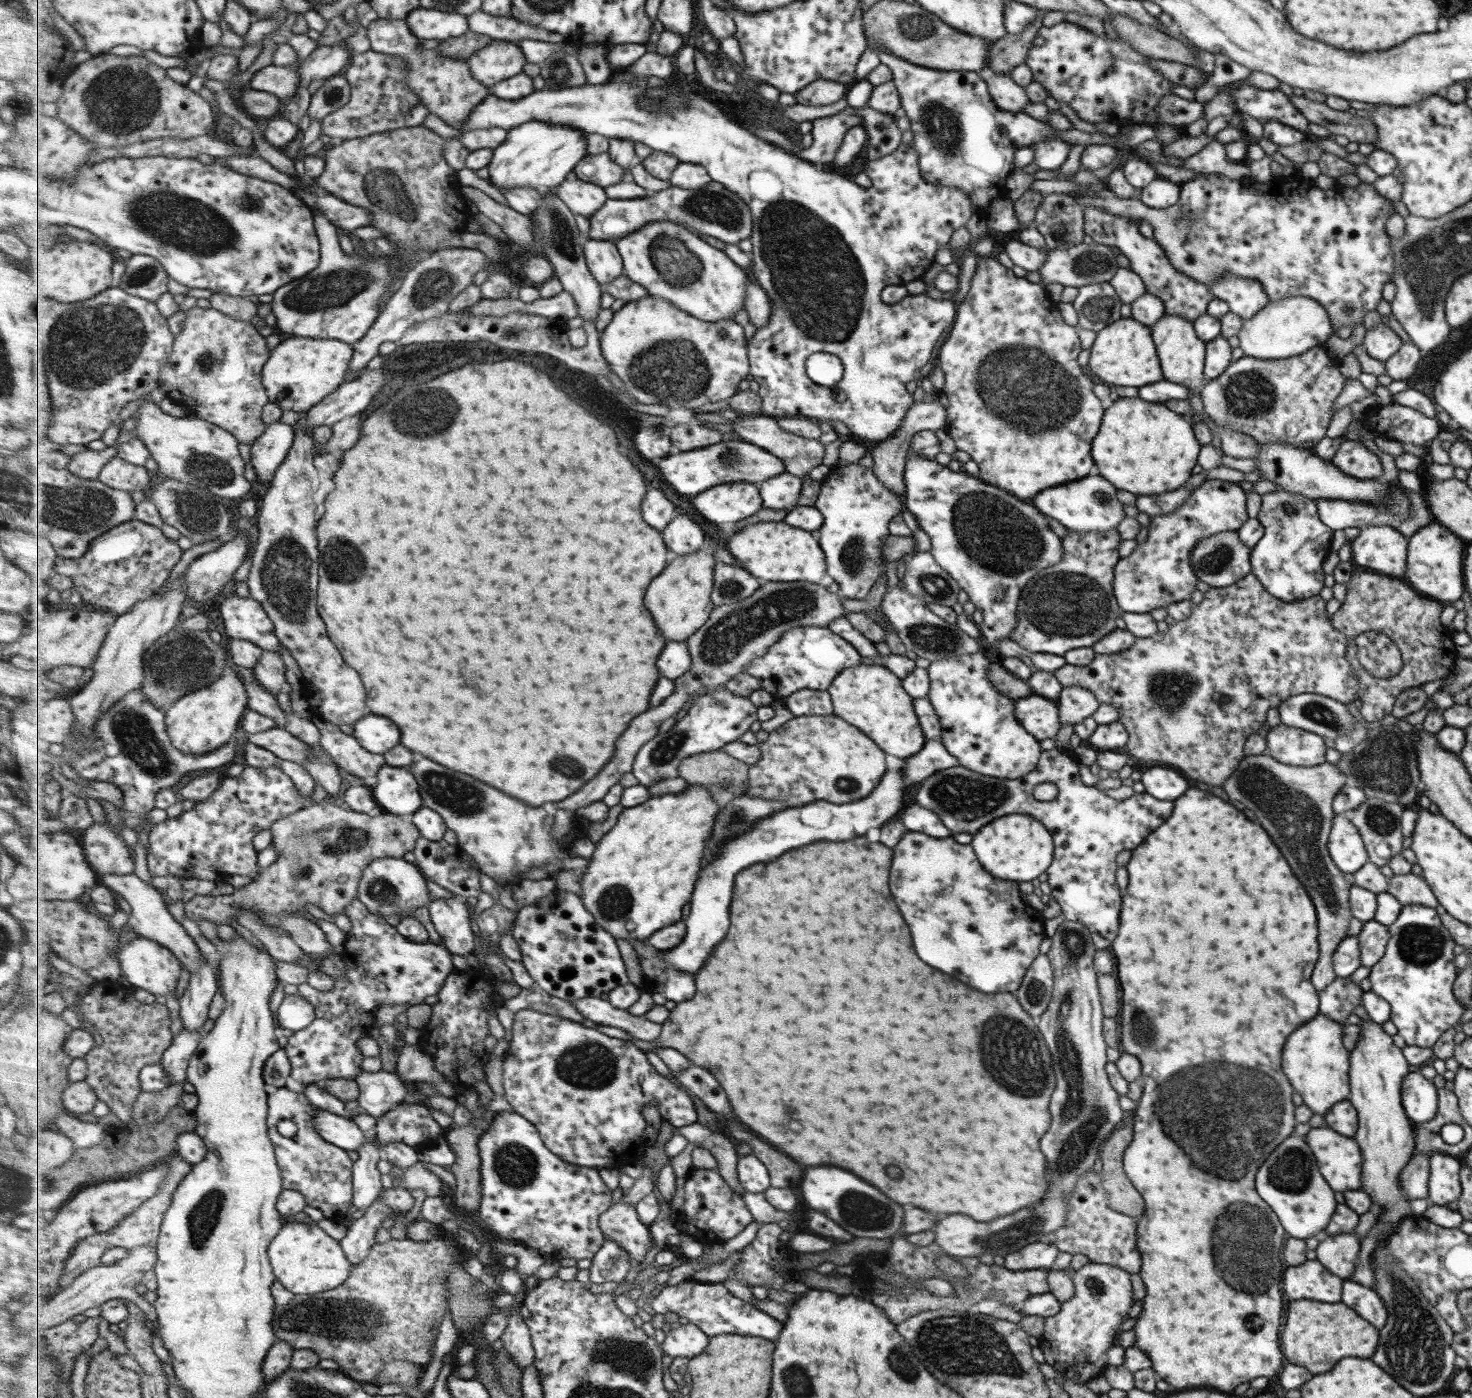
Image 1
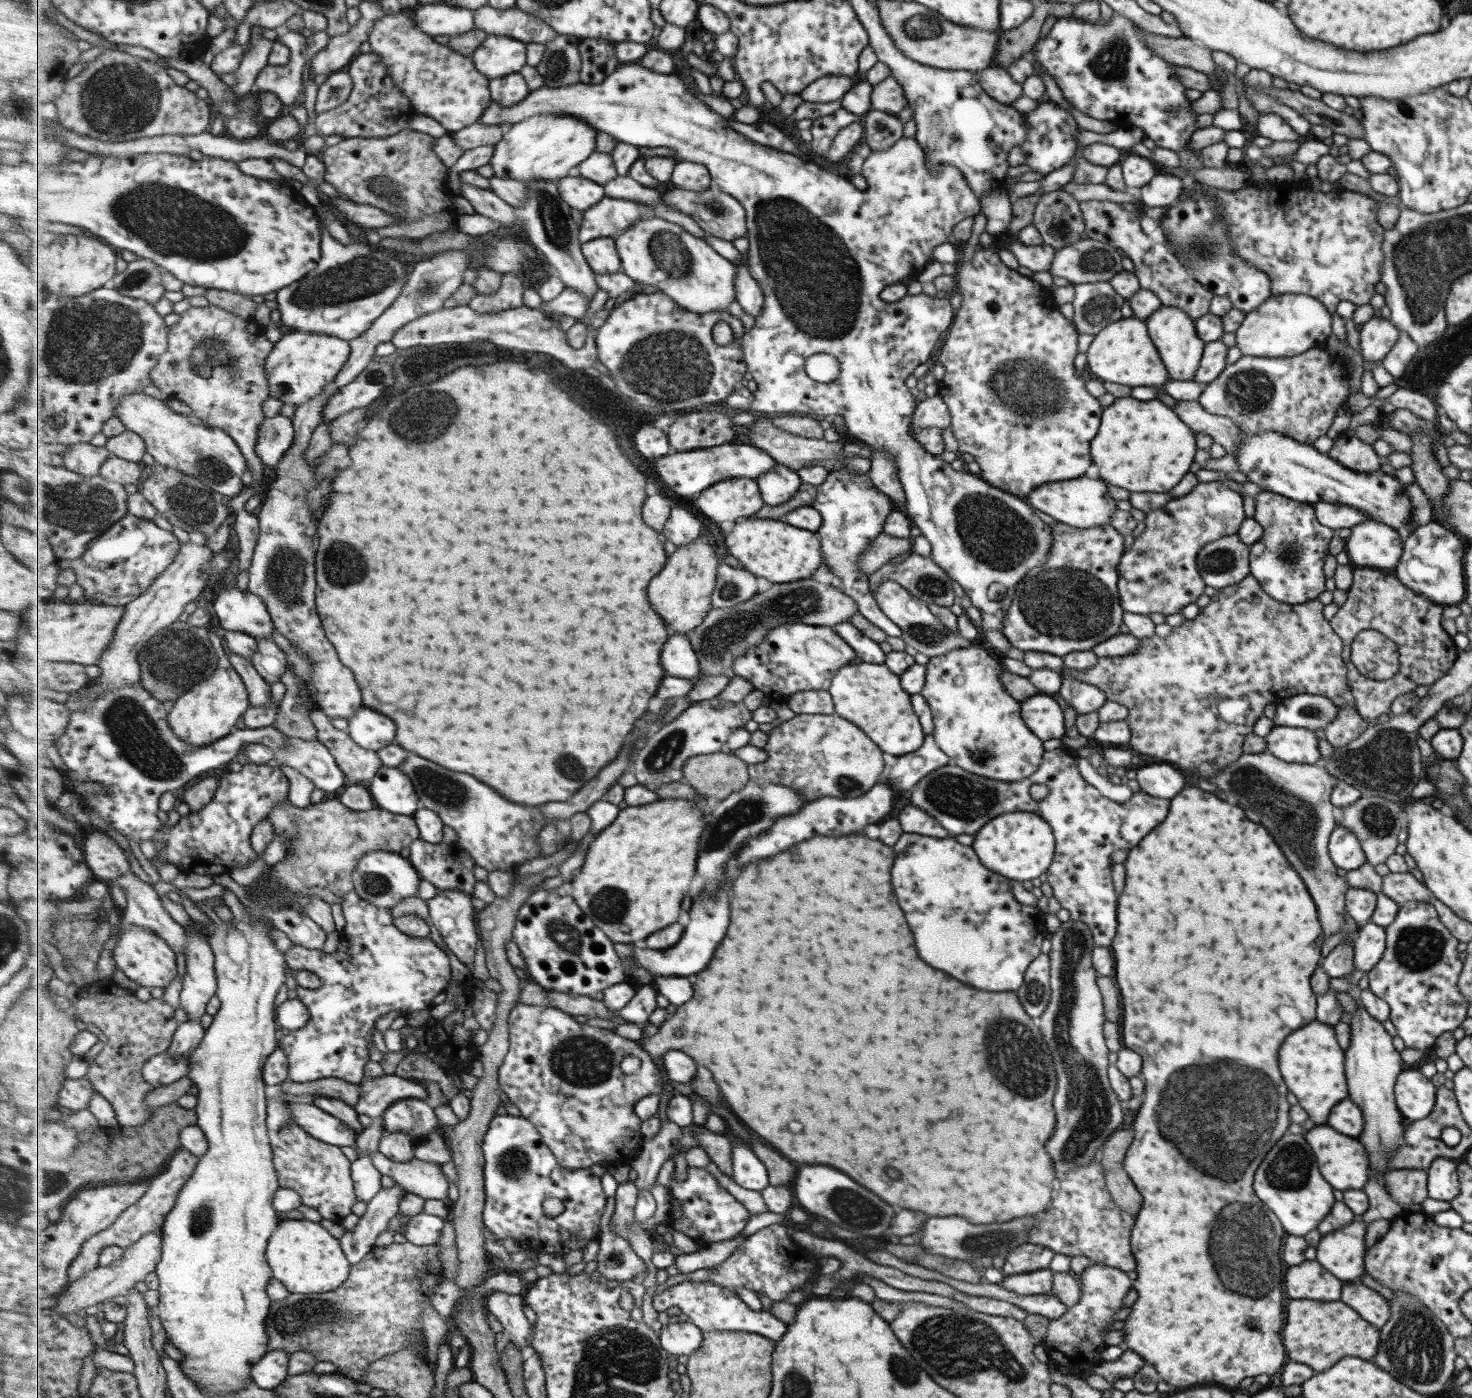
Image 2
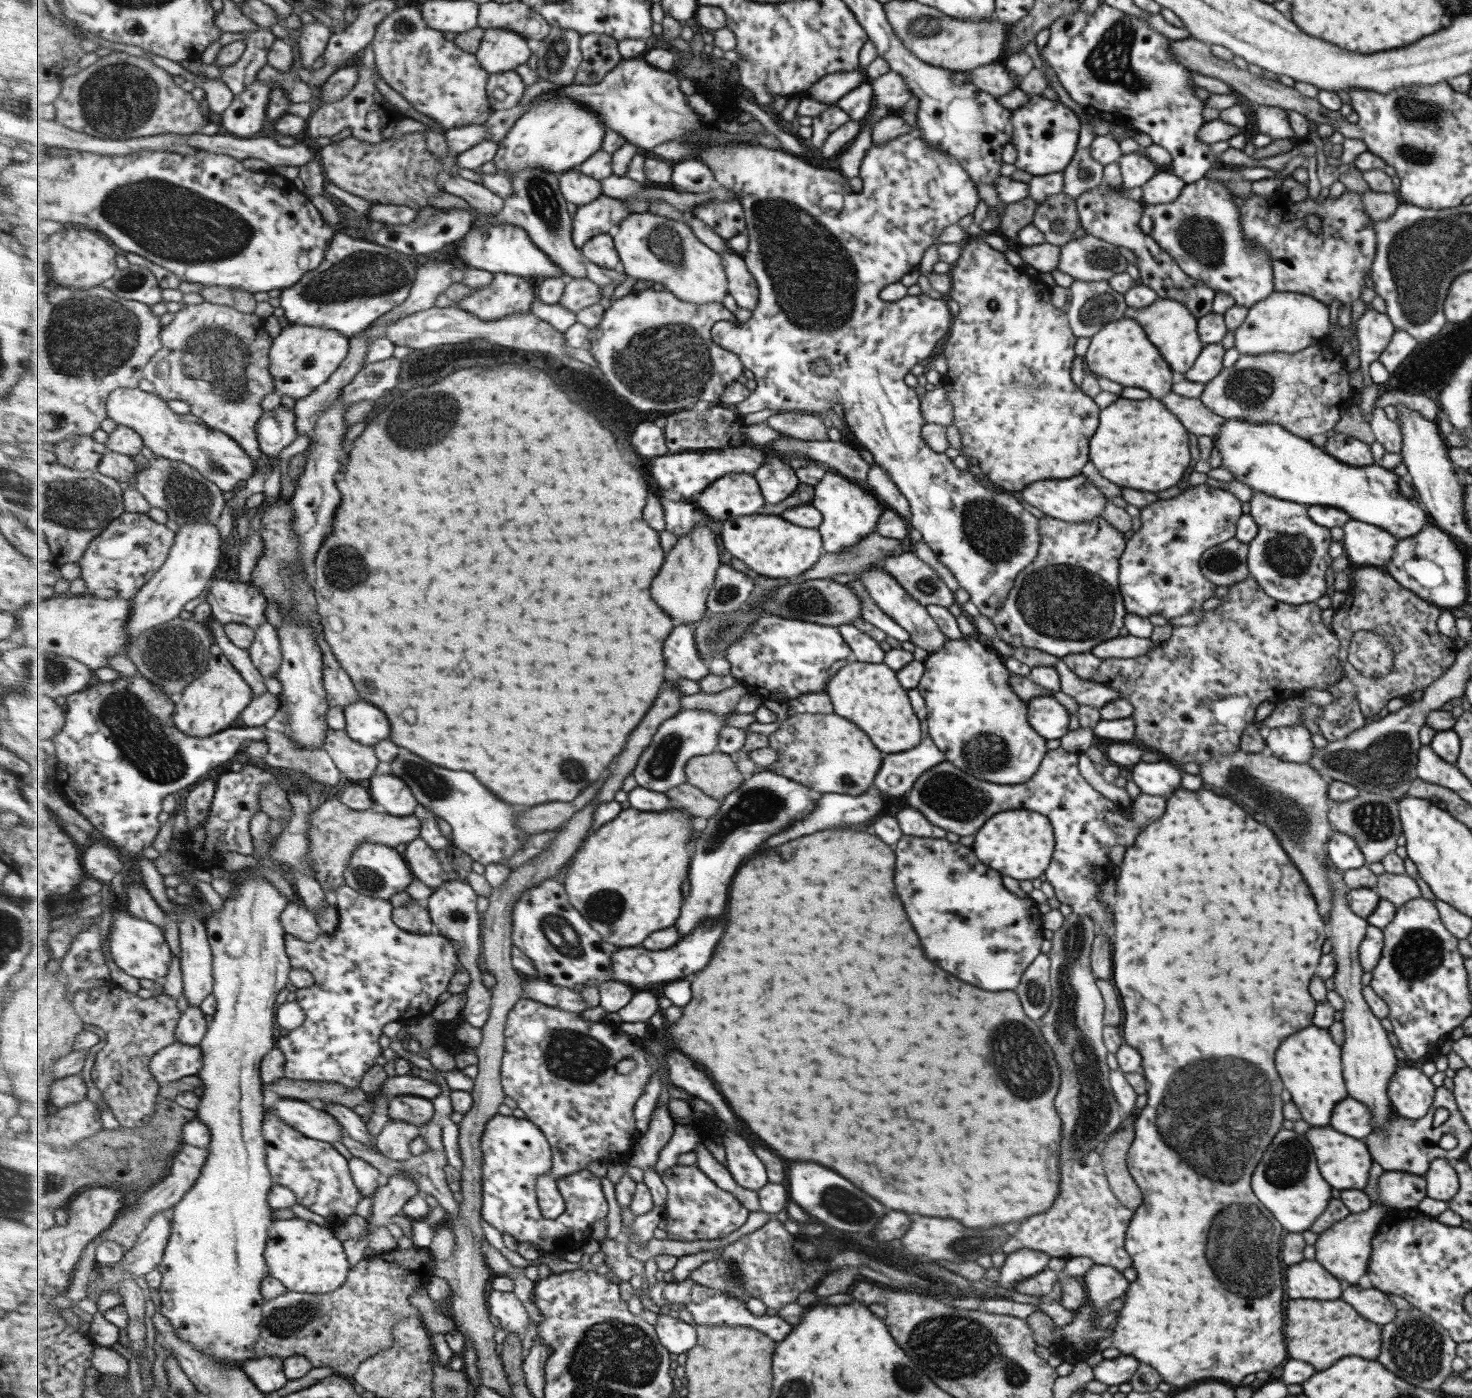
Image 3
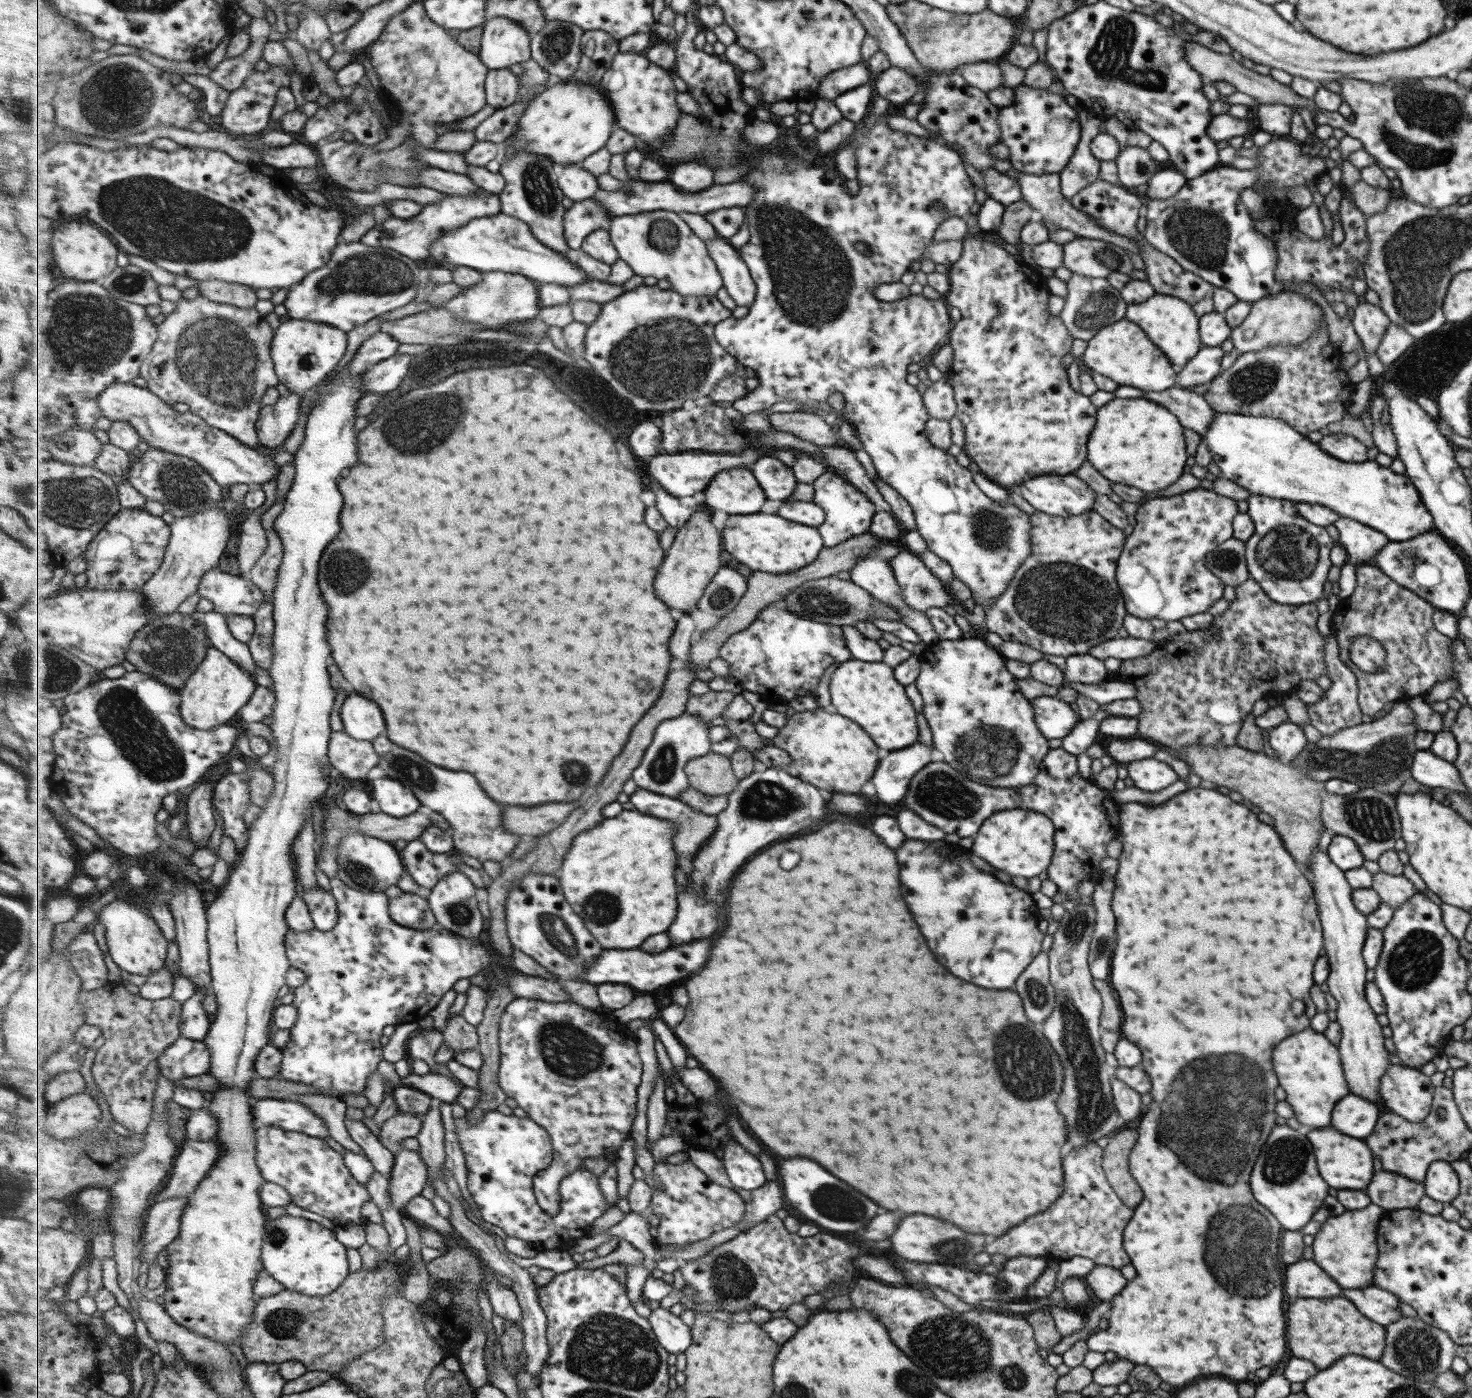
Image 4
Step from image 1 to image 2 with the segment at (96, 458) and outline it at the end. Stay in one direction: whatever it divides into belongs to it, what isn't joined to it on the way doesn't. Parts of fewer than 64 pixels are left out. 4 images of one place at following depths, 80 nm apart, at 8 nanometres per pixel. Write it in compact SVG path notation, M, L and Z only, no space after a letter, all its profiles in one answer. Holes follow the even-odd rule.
M80 442L79 444L69 445L69 450L64 453L64 467L67 470L78 472L89 479L100 474L101 467L113 455L112 452L106 447L97 447L89 444L88 442Z

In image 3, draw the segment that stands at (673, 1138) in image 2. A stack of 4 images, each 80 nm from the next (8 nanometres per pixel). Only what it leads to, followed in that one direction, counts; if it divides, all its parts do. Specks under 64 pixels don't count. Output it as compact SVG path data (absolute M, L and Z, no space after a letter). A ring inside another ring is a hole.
M670 1104L655 1107L649 1122L649 1129L636 1143L629 1166L639 1167L645 1172L657 1166L661 1150L669 1144L669 1140L675 1134L676 1123L671 1116Z

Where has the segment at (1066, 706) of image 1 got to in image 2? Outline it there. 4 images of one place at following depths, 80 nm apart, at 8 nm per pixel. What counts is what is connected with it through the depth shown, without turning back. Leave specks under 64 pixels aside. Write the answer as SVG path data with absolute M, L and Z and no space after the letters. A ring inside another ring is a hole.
M1061 676L1061 678L1057 694L1068 706L1073 708L1076 716L1096 712L1106 702L1105 695L1099 689L1068 676Z

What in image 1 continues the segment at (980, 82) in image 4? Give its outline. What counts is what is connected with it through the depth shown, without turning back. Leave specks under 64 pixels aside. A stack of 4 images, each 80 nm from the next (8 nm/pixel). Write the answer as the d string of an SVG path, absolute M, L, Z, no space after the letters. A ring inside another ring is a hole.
M997 74L985 78L989 96L999 109L1005 112L1024 112L1024 104L1030 102L1024 88L1017 86L1009 74Z

